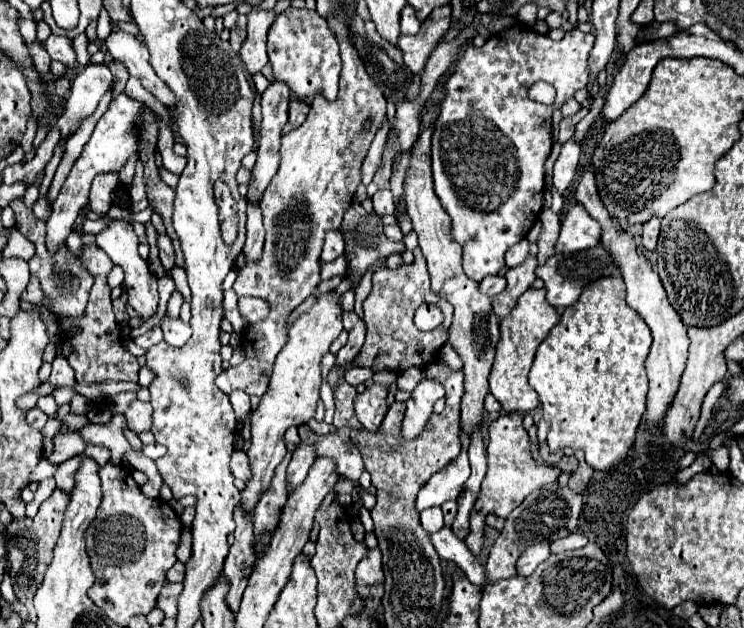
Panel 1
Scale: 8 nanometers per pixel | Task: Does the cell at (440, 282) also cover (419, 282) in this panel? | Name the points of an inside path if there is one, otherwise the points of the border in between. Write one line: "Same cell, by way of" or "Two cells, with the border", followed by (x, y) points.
Two cells, with the border (418, 246), (421, 248), (423, 257), (426, 259), (426, 266), (430, 273), (431, 289), (439, 297), (449, 301), (452, 308), (454, 308), (448, 342)

